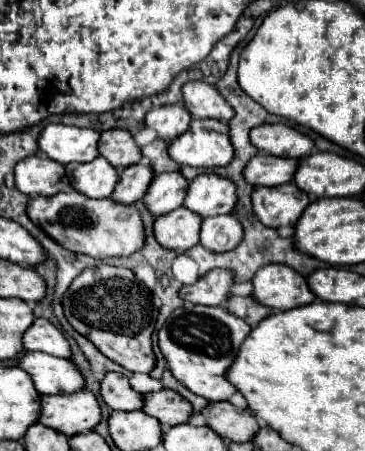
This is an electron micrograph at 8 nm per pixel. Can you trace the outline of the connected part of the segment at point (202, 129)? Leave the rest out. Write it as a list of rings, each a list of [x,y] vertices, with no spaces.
[[[193,119],[189,131],[169,145],[169,155],[179,165],[227,167],[235,155],[229,125],[217,119]]]

